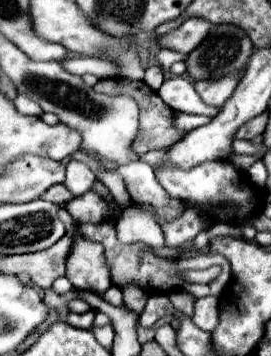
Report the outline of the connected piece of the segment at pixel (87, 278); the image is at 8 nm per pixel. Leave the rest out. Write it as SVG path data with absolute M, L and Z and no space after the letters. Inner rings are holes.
M75 239L67 261L67 279L75 289L93 289L97 293L105 293L111 287L111 279L103 259L103 245Z

